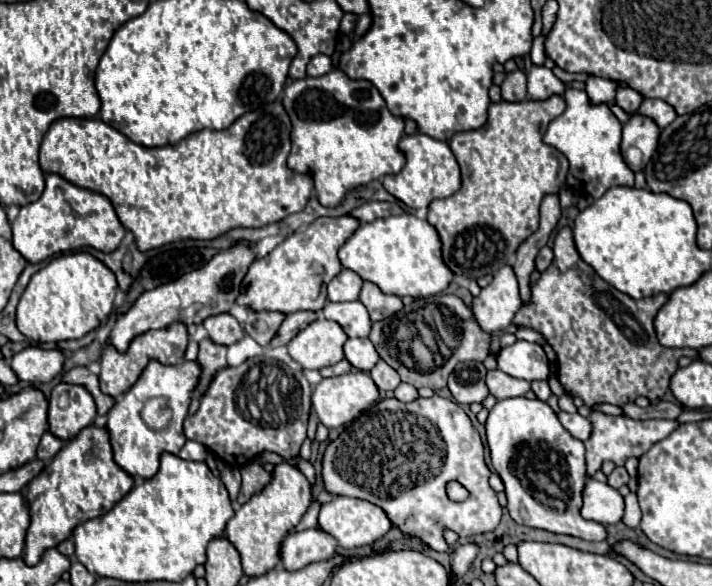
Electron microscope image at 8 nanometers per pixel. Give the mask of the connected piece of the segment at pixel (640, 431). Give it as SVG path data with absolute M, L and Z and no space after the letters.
M592 411L588 415L594 427L594 435L584 443L586 445L586 465L588 465L588 475L594 475L604 461L614 461L616 465L624 465L628 457L642 457L654 443L662 441L668 437L678 423L676 421L666 421L666 419L648 419L648 421L634 421L624 415L606 415L602 411Z

